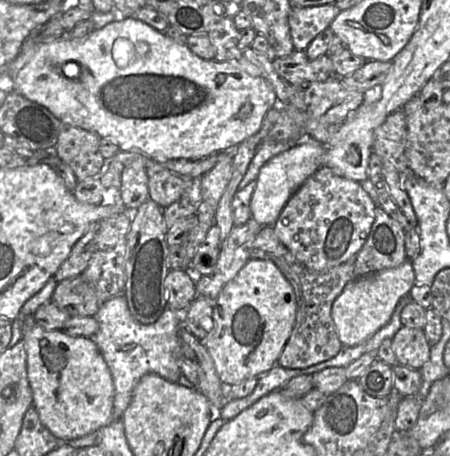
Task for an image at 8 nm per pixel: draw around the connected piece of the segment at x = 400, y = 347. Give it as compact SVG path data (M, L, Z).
M402 326L392 338L397 364L420 369L430 357L424 329Z

